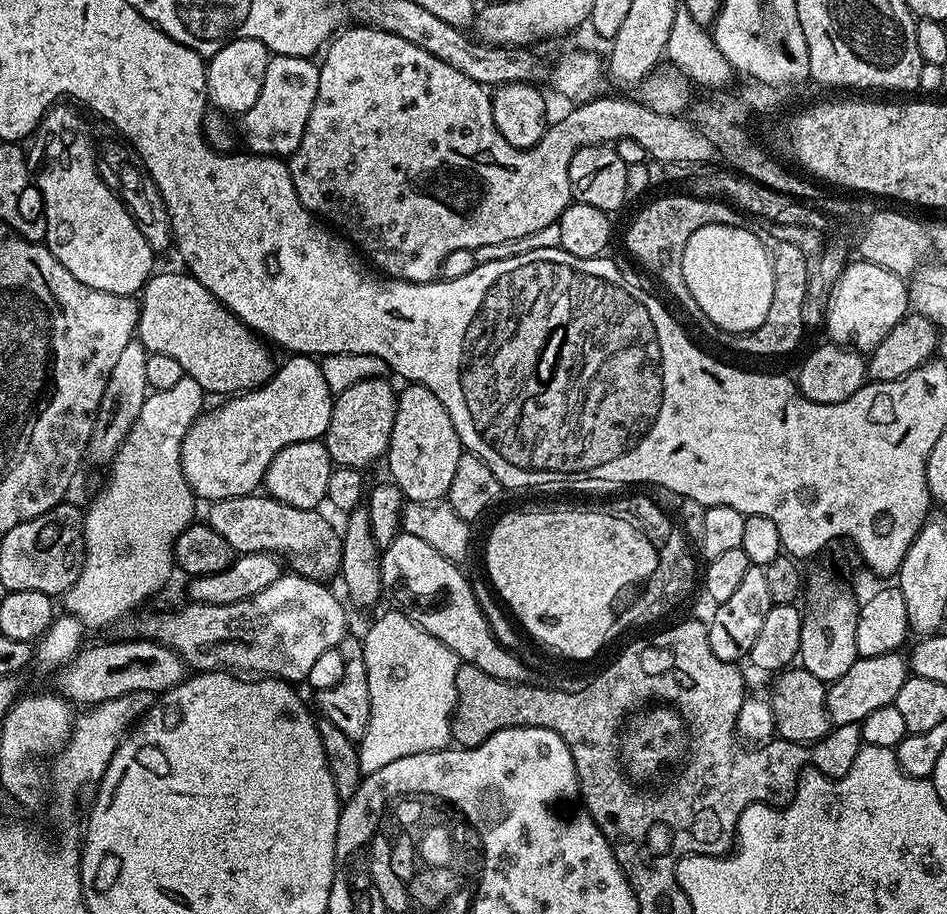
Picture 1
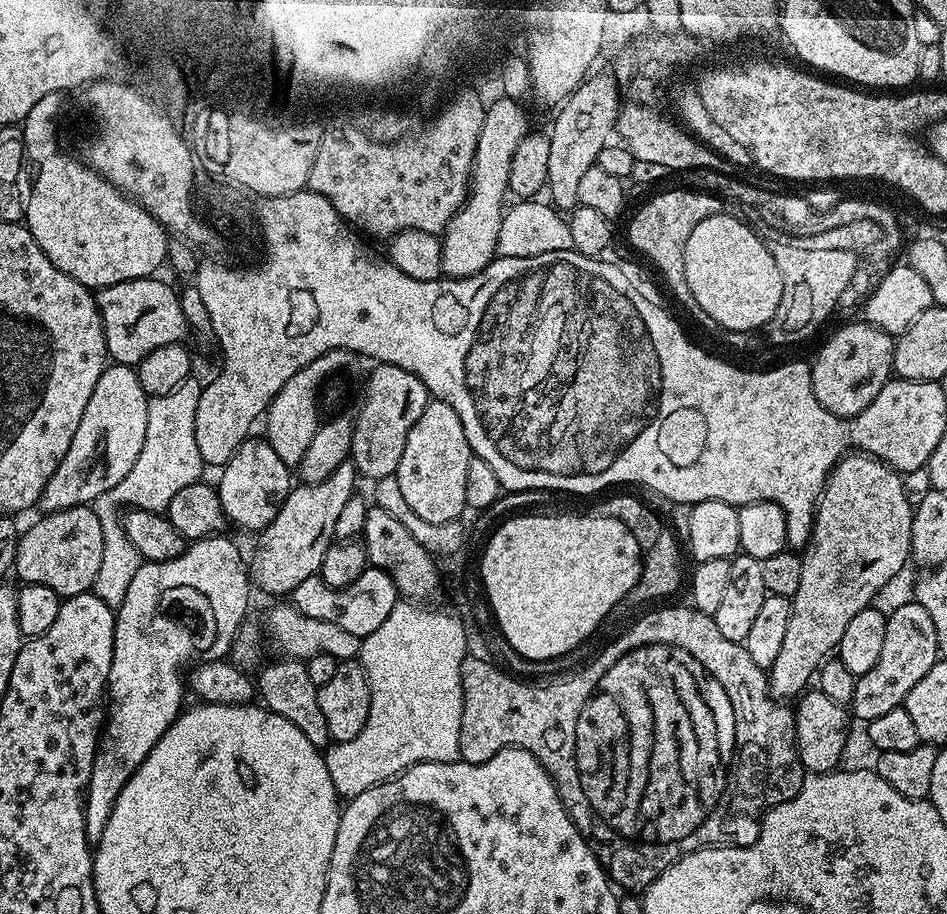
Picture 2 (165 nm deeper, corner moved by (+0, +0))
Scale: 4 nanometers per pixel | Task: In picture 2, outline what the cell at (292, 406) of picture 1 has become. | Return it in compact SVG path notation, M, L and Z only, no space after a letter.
M249 438L243 440L238 450L227 457L224 473L220 476L218 491L220 501L224 507L224 515L240 528L249 528L252 534L259 533L278 514L282 502L294 487L289 465L274 454L274 446L268 444L267 439Z

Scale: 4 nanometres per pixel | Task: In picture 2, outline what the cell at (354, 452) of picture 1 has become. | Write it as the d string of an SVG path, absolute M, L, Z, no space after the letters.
M382 363L373 368L376 369L368 376L360 413L354 416L350 457L357 473L369 482L396 475L398 462L402 462L402 450L406 450L406 438L410 438L410 426L422 418L422 410L426 410L430 399L428 387L417 376L410 374L410 370Z

